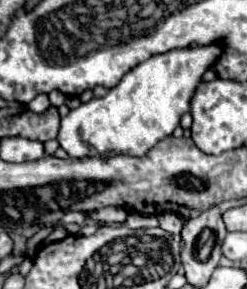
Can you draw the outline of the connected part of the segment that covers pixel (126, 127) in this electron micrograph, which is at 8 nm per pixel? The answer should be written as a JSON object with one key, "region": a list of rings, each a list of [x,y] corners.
{"region":[[[195,46],[195,48],[183,48],[183,50],[169,50],[165,54],[151,56],[147,62],[135,66],[131,72],[127,72],[121,82],[107,92],[103,98],[93,98],[79,108],[71,110],[67,116],[61,118],[61,128],[57,134],[57,142],[71,158],[83,158],[83,156],[97,156],[97,158],[113,158],[119,154],[127,156],[143,156],[147,150],[151,150],[161,138],[169,136],[177,126],[179,118],[189,112],[189,100],[193,96],[193,90],[201,82],[203,72],[219,58],[221,46]]]}

